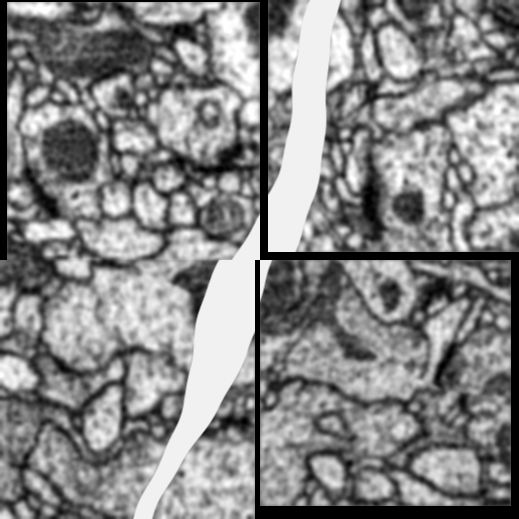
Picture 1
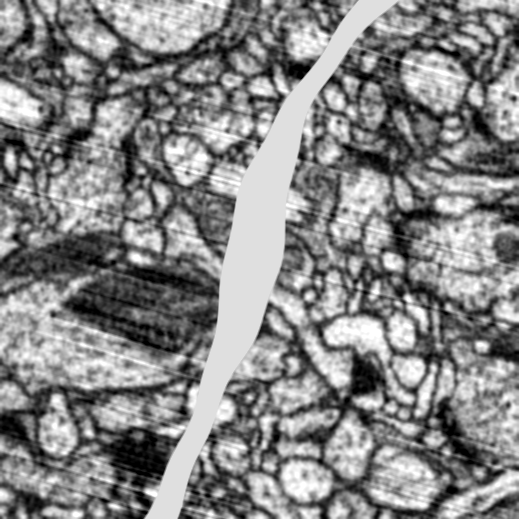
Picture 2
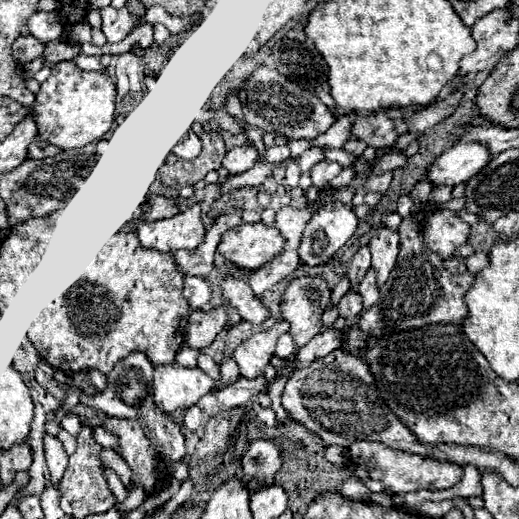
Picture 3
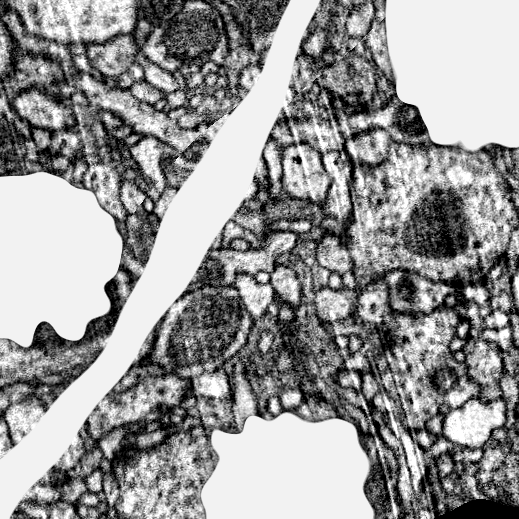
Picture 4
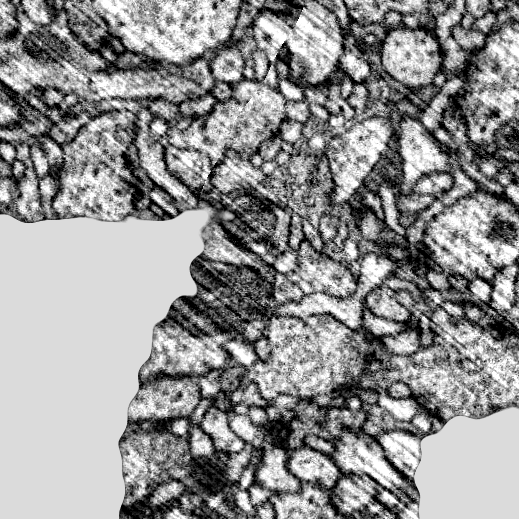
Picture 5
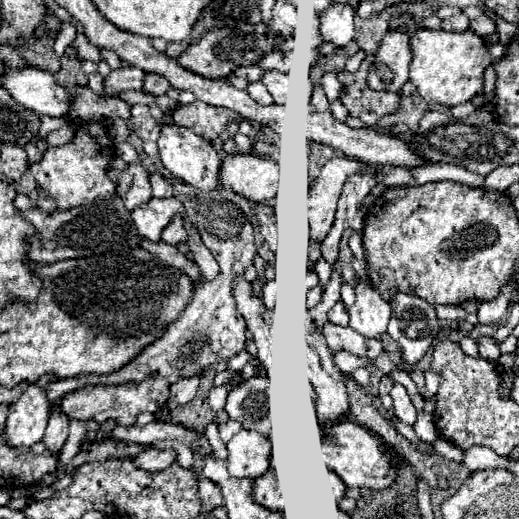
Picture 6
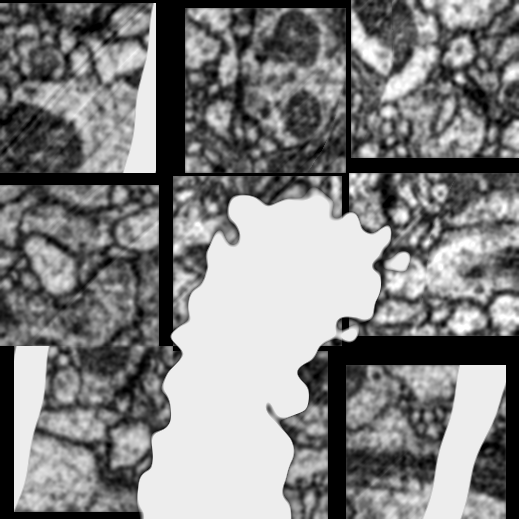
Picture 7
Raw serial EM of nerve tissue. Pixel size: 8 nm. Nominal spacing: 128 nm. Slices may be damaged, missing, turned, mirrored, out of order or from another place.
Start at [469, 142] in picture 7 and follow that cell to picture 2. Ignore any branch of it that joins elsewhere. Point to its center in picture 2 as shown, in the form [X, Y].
[228, 128]

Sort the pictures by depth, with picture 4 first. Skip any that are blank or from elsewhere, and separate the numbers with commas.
4, 3, 6, 2, 5, 1, 7

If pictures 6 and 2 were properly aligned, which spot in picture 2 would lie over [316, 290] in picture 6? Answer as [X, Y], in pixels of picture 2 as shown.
[349, 321]

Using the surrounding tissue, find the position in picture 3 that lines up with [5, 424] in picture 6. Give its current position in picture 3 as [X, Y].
[516, 495]

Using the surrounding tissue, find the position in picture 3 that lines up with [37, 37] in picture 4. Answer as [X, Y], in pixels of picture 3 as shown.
[435, 102]

